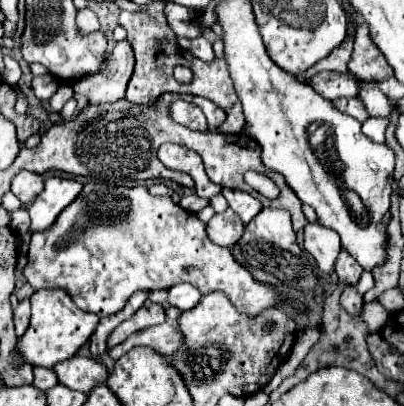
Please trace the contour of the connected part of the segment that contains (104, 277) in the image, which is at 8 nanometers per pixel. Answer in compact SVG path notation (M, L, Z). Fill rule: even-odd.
M88 183L82 189L82 195L46 231L32 233L28 263L22 269L26 281L38 289L64 289L72 301L84 311L96 313L98 317L114 315L124 307L128 297L134 291L156 291L170 289L178 283L192 283L200 289L202 295L212 291L222 291L232 301L232 305L248 315L256 317L266 309L284 309L288 313L308 315L310 309L296 301L290 301L284 293L254 281L254 277L234 261L230 249L218 247L206 235L206 225L194 215L184 211L170 197L154 197L146 191L146 187L110 187L100 183Z

